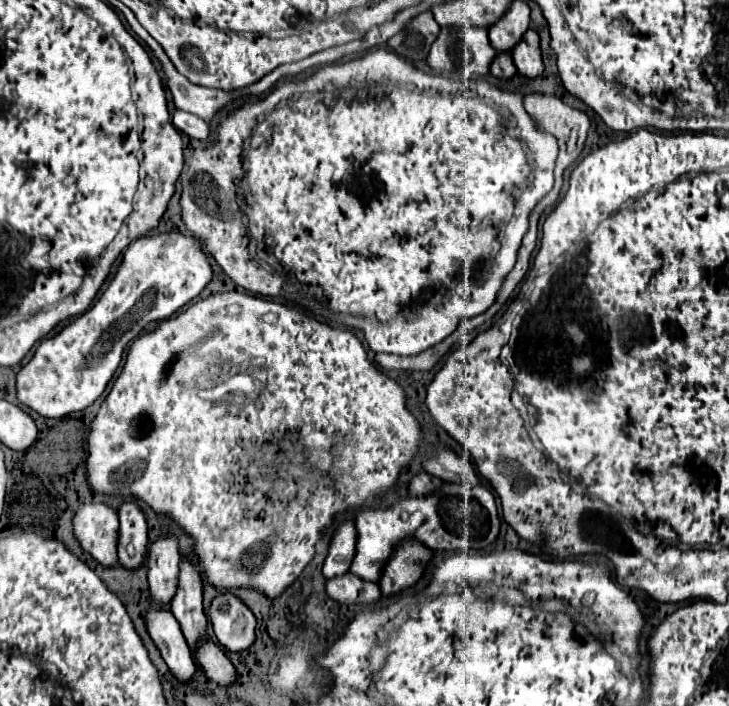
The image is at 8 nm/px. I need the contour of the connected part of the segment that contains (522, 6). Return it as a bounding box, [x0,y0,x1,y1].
[488,1,530,51]

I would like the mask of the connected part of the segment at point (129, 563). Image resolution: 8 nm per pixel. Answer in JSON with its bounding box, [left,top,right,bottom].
[118,503,148,569]

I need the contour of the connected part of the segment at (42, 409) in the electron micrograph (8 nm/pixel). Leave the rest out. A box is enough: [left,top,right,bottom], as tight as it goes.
[16,233,212,417]

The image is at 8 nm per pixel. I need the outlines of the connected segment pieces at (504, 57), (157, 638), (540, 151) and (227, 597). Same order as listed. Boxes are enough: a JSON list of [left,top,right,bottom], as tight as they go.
[[490,51,516,79],[144,599,196,681],[180,48,558,357],[208,591,256,653]]

